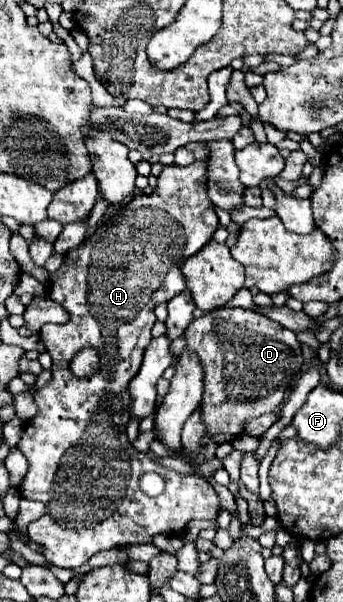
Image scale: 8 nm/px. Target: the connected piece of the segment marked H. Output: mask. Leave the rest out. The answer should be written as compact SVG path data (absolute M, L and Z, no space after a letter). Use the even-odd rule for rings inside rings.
M197 160L189 166L163 166L155 194L135 198L113 218L97 228L77 250L65 256L65 264L51 274L51 298L59 302L69 314L69 324L45 324L39 332L45 350L53 358L53 380L45 388L35 392L39 412L25 424L23 436L17 448L29 460L29 470L19 486L21 498L39 500L47 506L47 512L33 524L27 534L33 542L43 546L43 556L61 568L73 570L87 562L97 550L127 548L137 544L151 544L157 534L181 534L195 518L215 520L221 504L213 486L199 476L181 476L171 470L161 470L147 454L137 452L127 440L125 426L129 422L129 380L139 372L143 352L151 342L151 328L155 324L153 308L161 302L169 302L173 296L185 290L185 276L181 264L197 254L215 234L219 218L215 206L207 196L209 160ZM85 346L93 346L101 356L101 370L87 378L77 378L69 370L71 358ZM145 472L161 472L165 478L165 492L157 498L149 498L139 488L139 478Z

